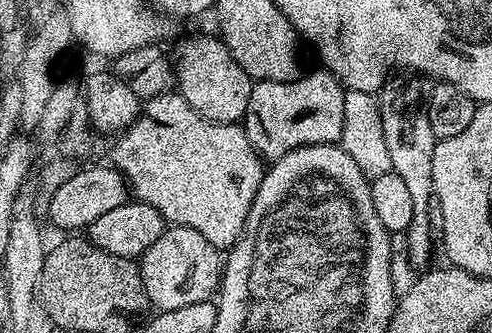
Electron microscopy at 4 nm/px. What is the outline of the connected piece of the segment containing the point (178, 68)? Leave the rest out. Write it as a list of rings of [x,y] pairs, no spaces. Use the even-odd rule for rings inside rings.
[[[216,34],[189,35],[174,45],[171,58],[176,90],[195,113],[212,123],[240,124],[244,120],[254,80],[241,68],[239,61],[231,57],[220,37]]]

